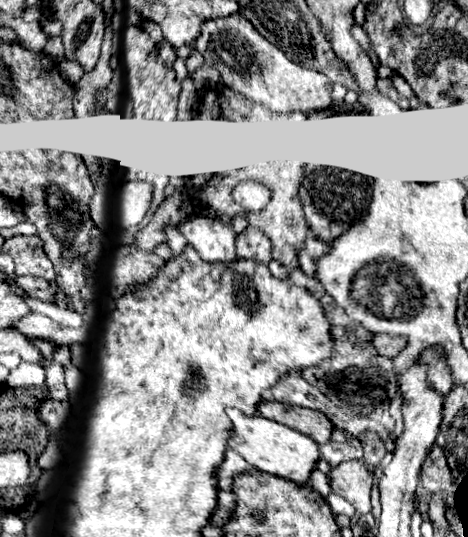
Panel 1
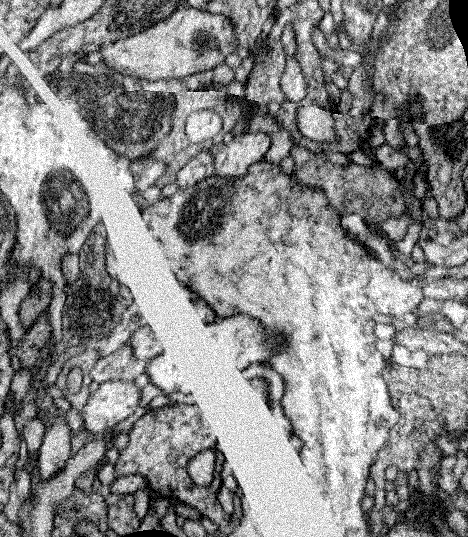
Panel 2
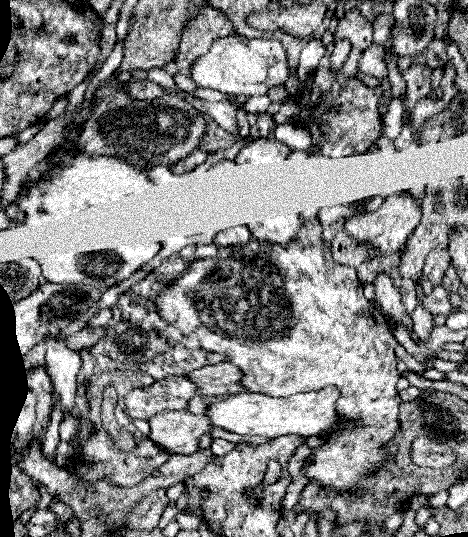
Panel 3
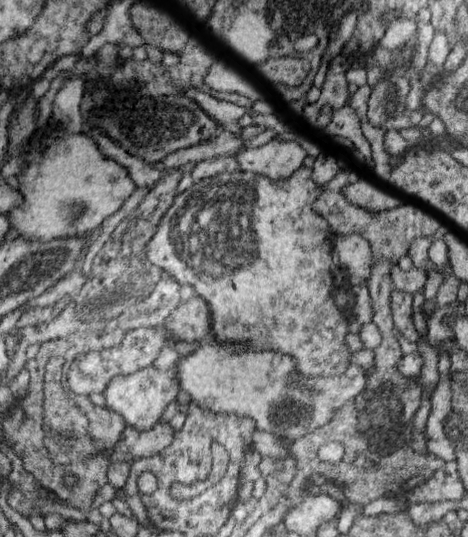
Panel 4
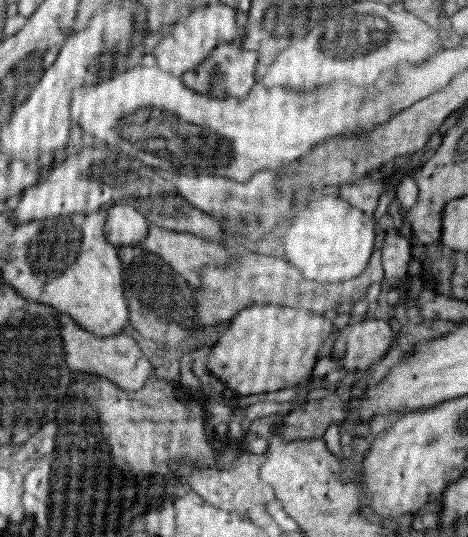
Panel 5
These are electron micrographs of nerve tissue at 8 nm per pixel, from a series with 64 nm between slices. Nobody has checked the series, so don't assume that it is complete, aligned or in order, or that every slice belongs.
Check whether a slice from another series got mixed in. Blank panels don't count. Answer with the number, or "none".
5

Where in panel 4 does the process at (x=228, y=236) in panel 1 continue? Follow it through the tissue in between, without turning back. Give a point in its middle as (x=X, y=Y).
(x=279, y=160)

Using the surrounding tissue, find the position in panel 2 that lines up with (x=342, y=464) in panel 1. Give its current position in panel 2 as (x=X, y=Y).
(x=117, y=387)

